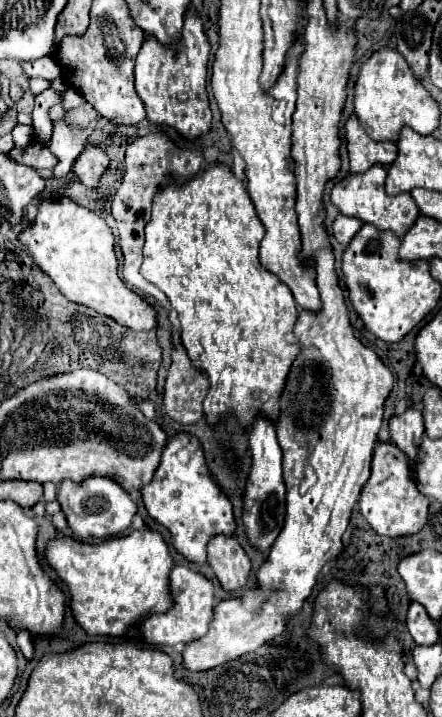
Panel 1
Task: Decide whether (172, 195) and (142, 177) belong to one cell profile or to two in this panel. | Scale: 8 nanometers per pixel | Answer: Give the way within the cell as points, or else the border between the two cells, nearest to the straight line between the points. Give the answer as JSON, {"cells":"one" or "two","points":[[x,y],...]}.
{"cells":"two","points":[[140,268],[143,261],[145,228],[150,222],[153,202],[157,194],[160,194],[172,181],[175,181],[178,185],[186,184],[206,166]]}

